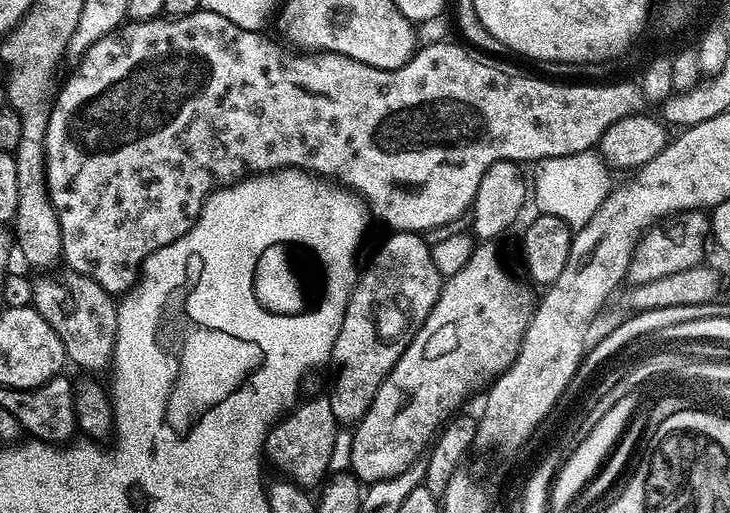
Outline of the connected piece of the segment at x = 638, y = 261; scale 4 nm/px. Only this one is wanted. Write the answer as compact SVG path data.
M697 210L691 214L678 212L661 219L652 225L636 242L636 249L632 251L632 261L628 267L627 279L632 284L645 284L654 278L664 278L666 274L676 274L678 270L690 270L690 266L698 266L705 259L704 247L710 244L710 220L703 211Z

